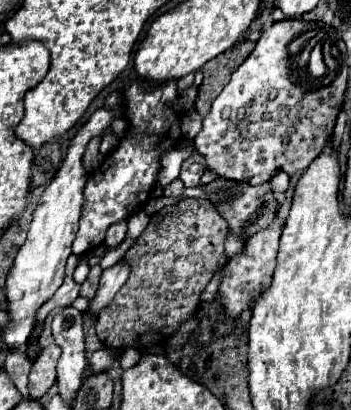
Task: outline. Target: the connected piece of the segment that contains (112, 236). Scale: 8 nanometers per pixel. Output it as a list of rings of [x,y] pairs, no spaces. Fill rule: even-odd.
[[[121,220],[117,224],[113,224],[109,230],[107,230],[107,238],[105,238],[105,244],[107,246],[117,246],[123,238],[125,238],[125,232],[127,232],[127,222]]]

